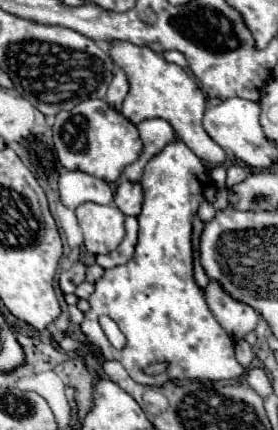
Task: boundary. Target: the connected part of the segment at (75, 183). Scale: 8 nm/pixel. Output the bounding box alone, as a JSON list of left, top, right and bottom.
[59,171,115,209]

